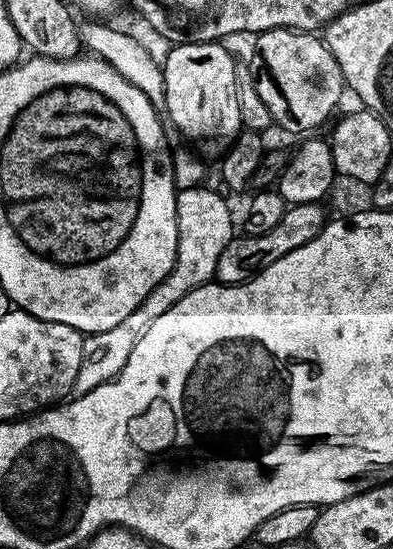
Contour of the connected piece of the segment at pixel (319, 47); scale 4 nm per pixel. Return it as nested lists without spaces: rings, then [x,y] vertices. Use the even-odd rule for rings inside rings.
[[[268,30],[256,35],[254,42],[257,42],[251,57],[254,86],[267,106],[272,121],[285,130],[313,130],[323,125],[332,116],[341,98],[341,90],[346,89],[343,72],[329,47],[316,33],[299,30]]]

